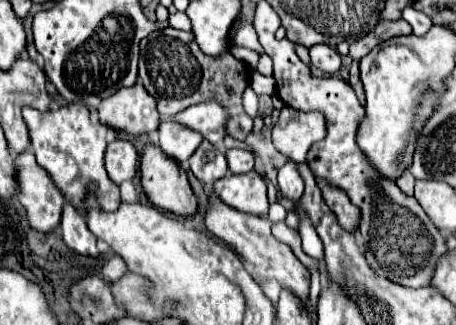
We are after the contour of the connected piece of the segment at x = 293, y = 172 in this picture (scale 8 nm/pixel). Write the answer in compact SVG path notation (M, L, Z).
M289 160L281 170L279 170L279 190L283 196L291 198L291 200L299 200L299 196L303 194L305 190L305 184L301 180L301 174L299 174L299 164Z

